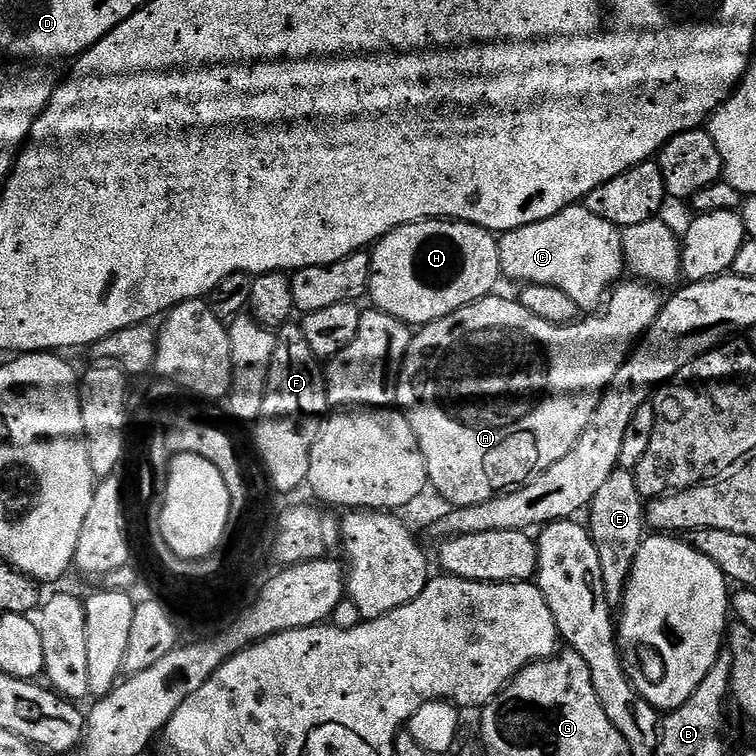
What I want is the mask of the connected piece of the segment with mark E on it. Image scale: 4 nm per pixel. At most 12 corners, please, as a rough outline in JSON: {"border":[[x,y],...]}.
{"border":[[635,475],[606,478],[588,529],[606,598],[623,603],[646,538]]}

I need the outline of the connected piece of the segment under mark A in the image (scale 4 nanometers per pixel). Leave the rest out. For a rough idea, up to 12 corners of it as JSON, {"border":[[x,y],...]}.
{"border":[[493,294],[400,371],[429,485],[486,502],[570,454],[660,313]]}

